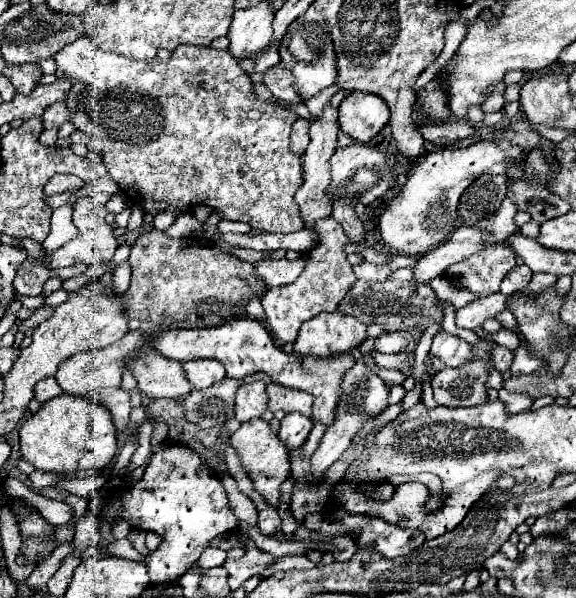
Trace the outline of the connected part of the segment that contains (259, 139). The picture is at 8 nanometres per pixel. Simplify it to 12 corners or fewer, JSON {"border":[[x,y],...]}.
{"border":[[82,34],[64,104],[144,212],[296,232],[298,118],[228,50]]}

